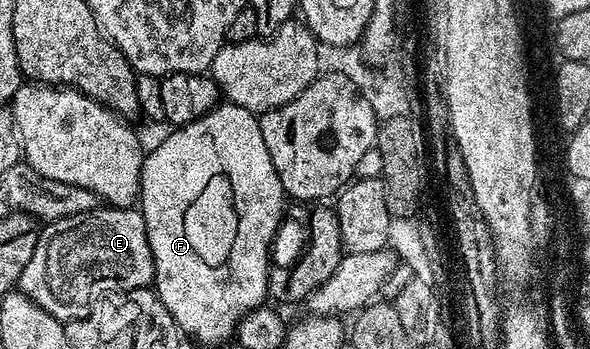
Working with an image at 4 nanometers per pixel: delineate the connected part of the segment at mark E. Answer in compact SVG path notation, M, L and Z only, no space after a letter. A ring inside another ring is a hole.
M114 206L104 210L108 211L97 209L81 215L68 215L64 219L56 219L53 223L44 223L39 228L34 253L30 253L26 269L22 269L18 287L41 311L50 313L55 319L85 319L87 315L92 314L99 304L96 303L99 299L107 300L125 291L137 291L140 287L148 287L156 278L156 266L144 228L143 214L136 209Z

